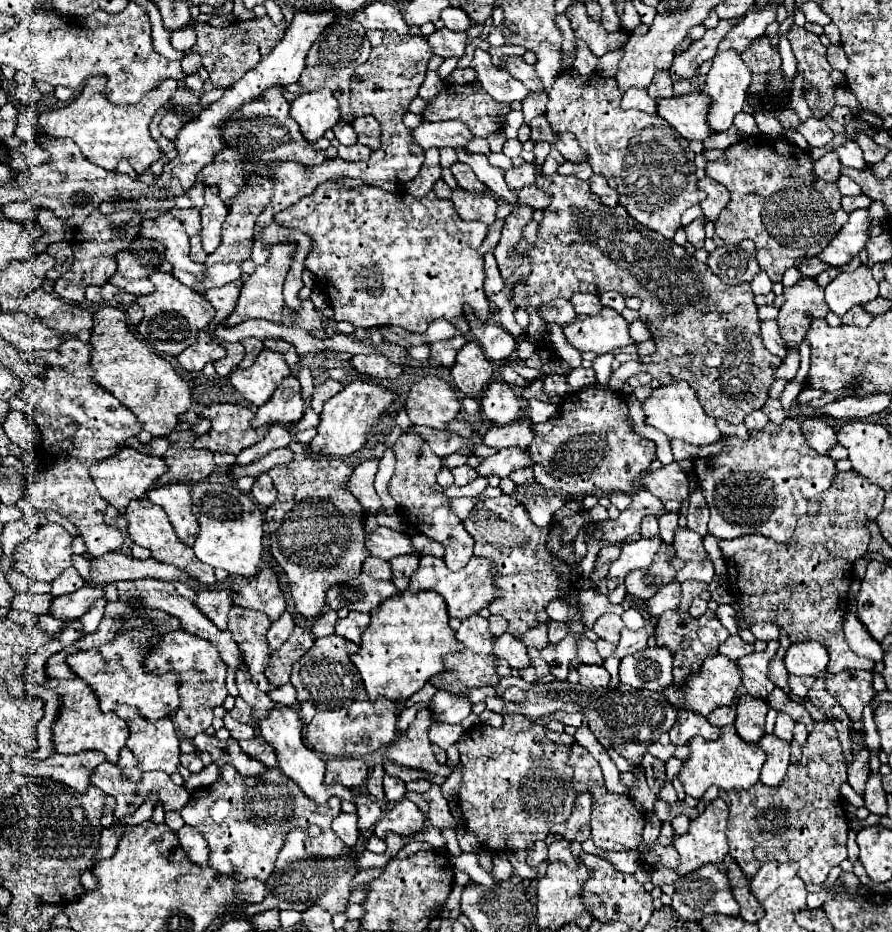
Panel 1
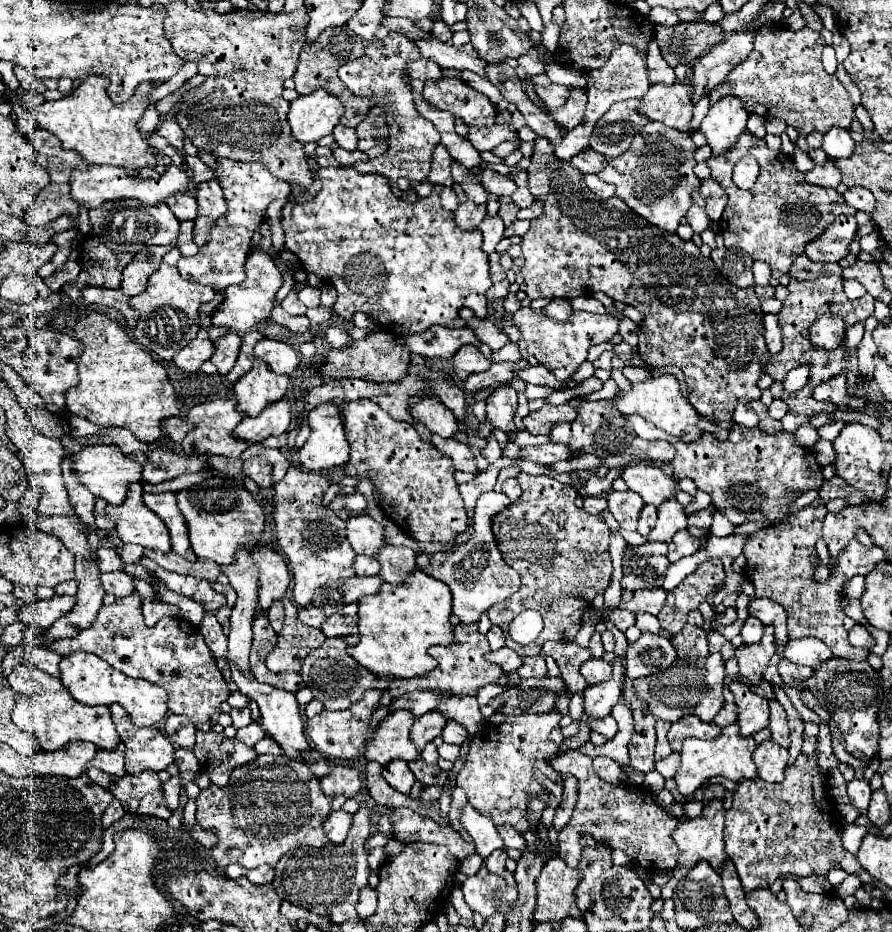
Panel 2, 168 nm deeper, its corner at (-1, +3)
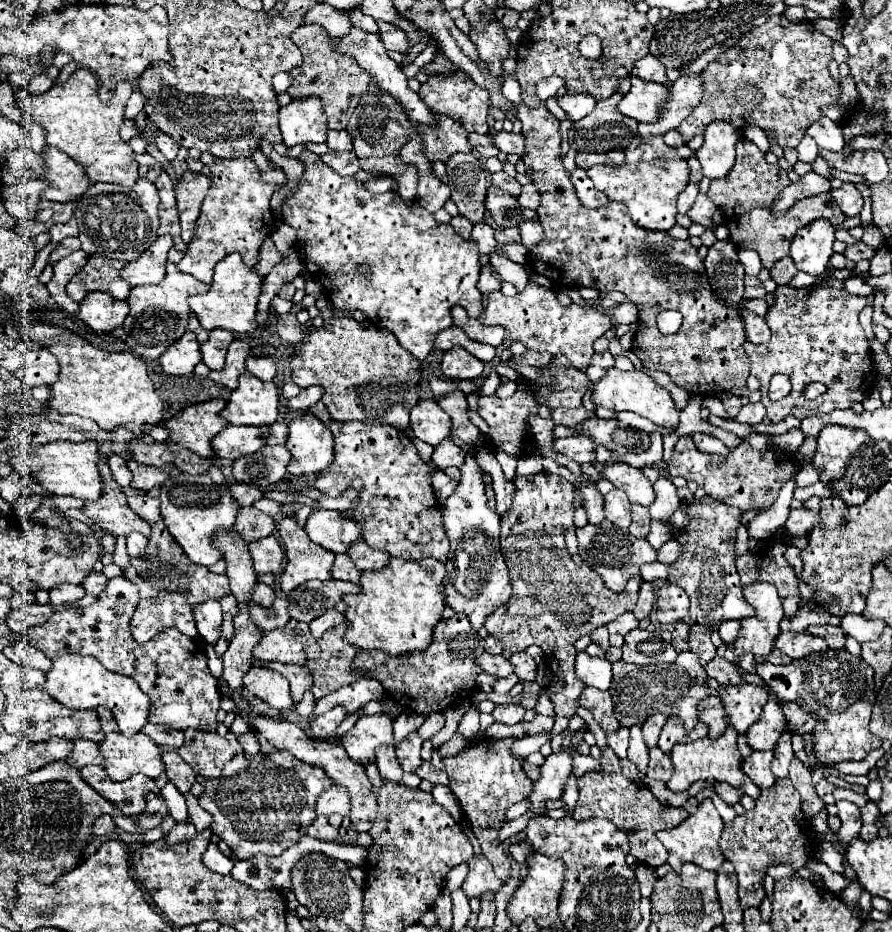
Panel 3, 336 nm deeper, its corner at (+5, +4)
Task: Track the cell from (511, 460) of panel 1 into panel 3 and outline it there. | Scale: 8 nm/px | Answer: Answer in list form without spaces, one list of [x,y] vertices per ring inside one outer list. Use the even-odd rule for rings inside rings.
[[[565,437],[553,441],[553,451],[577,463],[593,463],[595,461],[595,443],[587,437]]]

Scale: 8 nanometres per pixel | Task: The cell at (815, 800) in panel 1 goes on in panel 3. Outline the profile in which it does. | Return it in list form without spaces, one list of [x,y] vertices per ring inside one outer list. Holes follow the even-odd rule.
[[[789,777],[777,779],[773,787],[763,789],[759,799],[755,799],[755,807],[751,811],[745,811],[743,815],[735,817],[731,825],[727,825],[721,833],[721,853],[727,861],[735,865],[735,873],[739,879],[739,899],[741,907],[759,907],[765,891],[763,891],[763,879],[767,875],[767,869],[773,863],[785,863],[793,867],[795,871],[805,869],[805,863],[815,857],[817,841],[813,847],[811,841],[811,829],[807,823],[799,825],[795,815],[801,811],[799,791],[793,787]]]

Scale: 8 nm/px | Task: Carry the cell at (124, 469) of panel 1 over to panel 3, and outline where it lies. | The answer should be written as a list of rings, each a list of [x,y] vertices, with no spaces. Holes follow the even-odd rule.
[[[53,441],[47,445],[15,445],[9,447],[9,455],[13,469],[17,469],[23,477],[29,479],[35,475],[37,483],[45,485],[45,489],[53,495],[73,495],[91,501],[97,501],[101,497],[103,481],[99,465],[103,457],[99,453],[97,441],[83,441],[83,443]]]

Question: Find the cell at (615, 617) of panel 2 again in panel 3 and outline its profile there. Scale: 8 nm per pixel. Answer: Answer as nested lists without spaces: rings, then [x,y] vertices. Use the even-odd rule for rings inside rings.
[[[629,611],[629,613],[625,613],[625,615],[621,615],[621,617],[617,617],[615,621],[611,621],[609,625],[607,625],[607,629],[609,629],[609,633],[621,633],[621,635],[627,635],[631,629],[635,629],[639,625],[639,621],[633,617],[633,613]]]

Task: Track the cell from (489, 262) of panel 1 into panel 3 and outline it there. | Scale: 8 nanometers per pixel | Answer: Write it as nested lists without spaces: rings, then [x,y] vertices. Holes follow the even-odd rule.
[[[489,263],[481,267],[481,277],[479,277],[477,287],[479,287],[479,291],[481,291],[483,295],[489,295],[491,291],[501,289],[501,279],[497,279],[497,277],[493,275],[493,271],[491,271],[491,265],[489,265]]]

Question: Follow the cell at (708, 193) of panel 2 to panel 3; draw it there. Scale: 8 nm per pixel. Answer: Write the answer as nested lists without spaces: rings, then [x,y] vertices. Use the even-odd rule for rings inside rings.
[[[699,193],[695,205],[689,209],[689,217],[693,223],[701,223],[701,225],[711,225],[713,223],[713,213],[717,211],[715,203],[709,199],[707,193]]]

